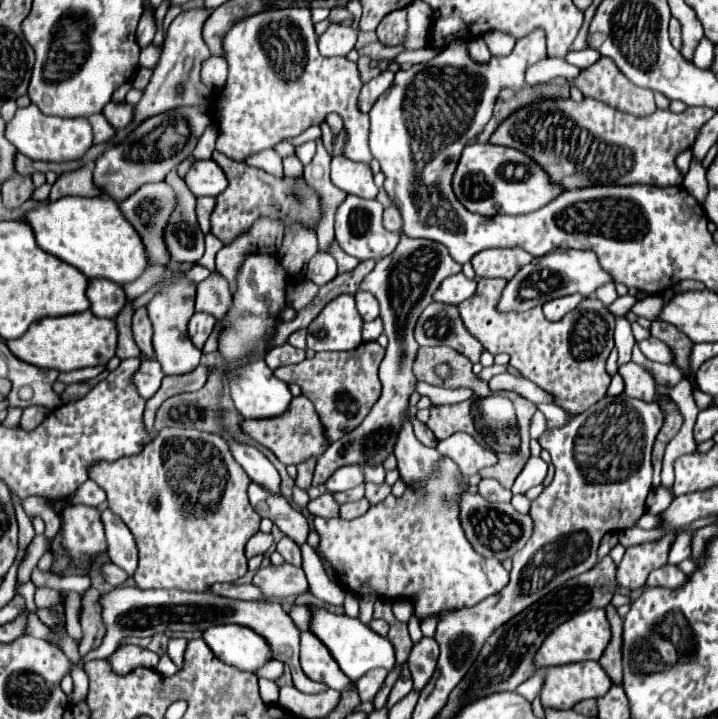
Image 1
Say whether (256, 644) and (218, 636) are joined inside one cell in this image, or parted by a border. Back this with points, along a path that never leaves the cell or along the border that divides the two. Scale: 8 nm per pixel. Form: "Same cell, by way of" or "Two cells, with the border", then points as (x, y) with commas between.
Same cell, by way of (237, 643)

